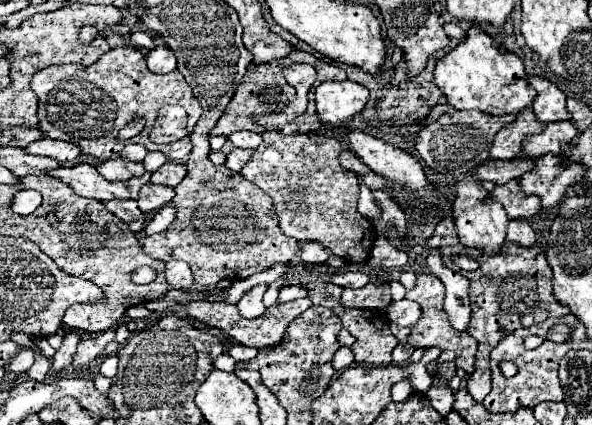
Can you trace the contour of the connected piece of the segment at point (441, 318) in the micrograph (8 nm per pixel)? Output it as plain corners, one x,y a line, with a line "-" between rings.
417,275
417,285
411,291
407,291
405,297
421,303
421,307
423,307
423,317
415,323
413,333
409,335
409,343
415,345
415,347
421,347
421,349
431,349
431,347
439,347
441,351
451,349
451,351
457,353
455,365
463,367
465,371
473,371
473,367
475,367
475,353
477,353
477,341
469,333
461,333
461,331
455,331
451,327
449,317
443,311
443,299
445,299
443,283
435,275

